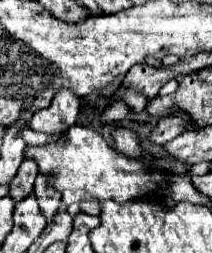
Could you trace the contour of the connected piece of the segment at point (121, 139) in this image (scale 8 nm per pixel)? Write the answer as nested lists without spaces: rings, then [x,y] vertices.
[[[116,129],[114,131],[114,145],[116,145],[116,151],[132,157],[132,159],[140,159],[142,151],[140,151],[140,145],[138,145],[138,139],[136,135],[130,131],[130,129]]]

